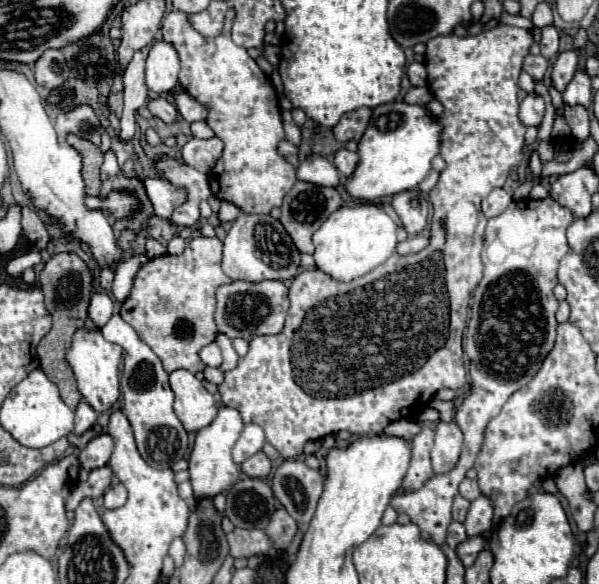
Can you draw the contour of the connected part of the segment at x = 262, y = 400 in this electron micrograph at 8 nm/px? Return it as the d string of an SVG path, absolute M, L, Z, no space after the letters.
M497 26L493 30L485 30L479 36L467 36L467 38L457 38L455 34L451 36L437 36L427 42L427 52L425 52L425 68L429 74L429 90L433 96L443 104L443 144L441 144L441 156L445 160L445 170L439 174L439 182L435 188L429 192L429 202L433 206L433 220L431 220L431 238L429 244L411 256L405 258L389 258L385 264L377 266L373 272L351 280L351 282L335 282L321 270L303 270L299 276L293 278L293 284L289 288L289 318L285 328L275 334L275 336L255 336L249 342L249 352L239 358L237 366L229 372L225 372L223 382L219 384L219 394L223 398L225 406L231 406L241 412L241 418L245 424L259 424L265 430L267 442L277 448L281 458L291 460L303 454L303 446L307 440L319 440L327 434L335 434L339 430L347 430L357 436L373 436L381 432L389 422L397 422L401 418L407 420L417 420L417 416L429 406L433 400L435 392L441 388L463 388L467 384L467 372L463 366L463 350L461 350L461 336L467 324L467 314L469 314L469 300L471 292L475 286L481 282L483 276L483 264L481 264L481 248L483 248L483 230L485 222L481 222L481 200L493 190L501 188L511 172L513 166L517 166L523 160L523 138L525 138L525 126L521 124L517 110L519 110L519 100L517 100L517 78L521 74L521 64L523 58L529 54L529 46L533 44L533 36L525 28L517 26Z

